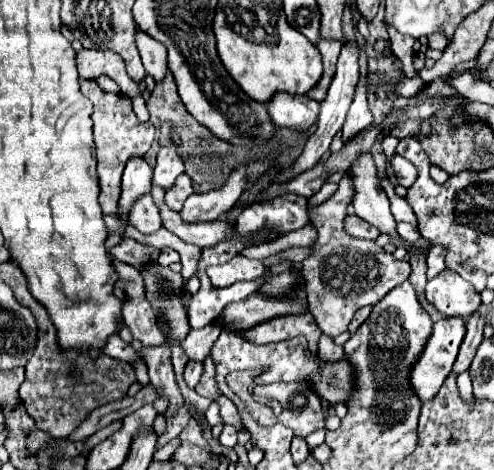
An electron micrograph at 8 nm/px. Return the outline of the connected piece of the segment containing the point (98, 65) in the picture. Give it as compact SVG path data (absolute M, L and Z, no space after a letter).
M79 50L77 52L77 70L79 70L79 76L85 78L85 80L95 80L99 76L109 76L121 86L121 92L125 96L129 96L129 98L139 96L137 84L125 72L123 58L115 52Z

